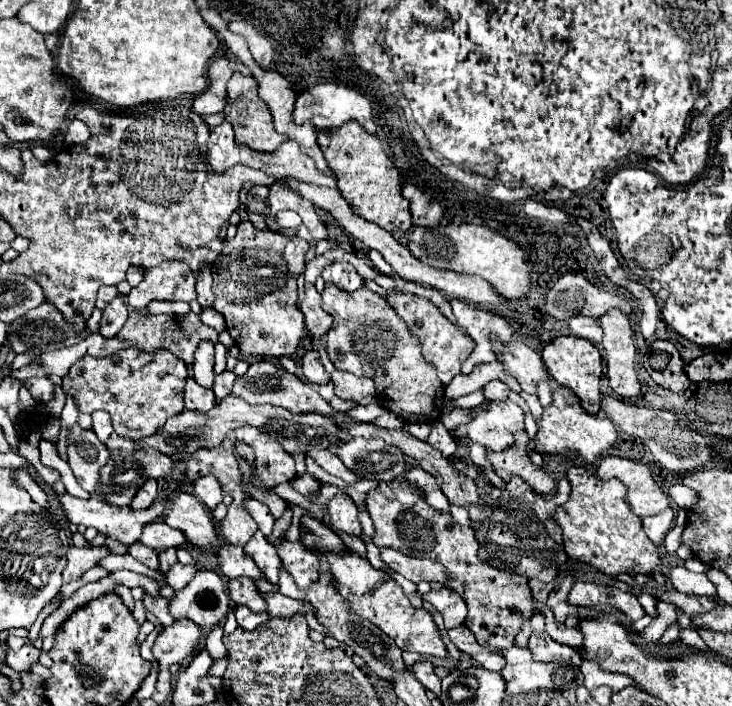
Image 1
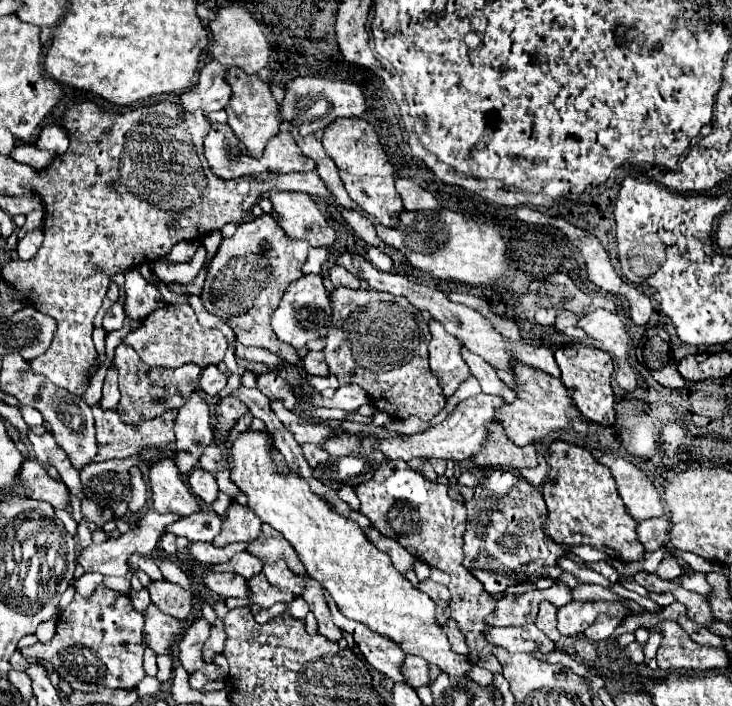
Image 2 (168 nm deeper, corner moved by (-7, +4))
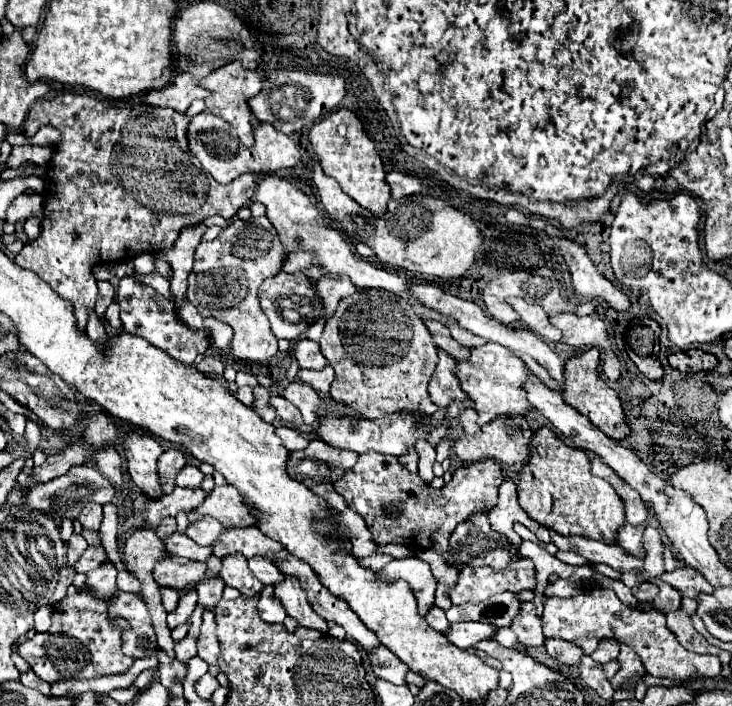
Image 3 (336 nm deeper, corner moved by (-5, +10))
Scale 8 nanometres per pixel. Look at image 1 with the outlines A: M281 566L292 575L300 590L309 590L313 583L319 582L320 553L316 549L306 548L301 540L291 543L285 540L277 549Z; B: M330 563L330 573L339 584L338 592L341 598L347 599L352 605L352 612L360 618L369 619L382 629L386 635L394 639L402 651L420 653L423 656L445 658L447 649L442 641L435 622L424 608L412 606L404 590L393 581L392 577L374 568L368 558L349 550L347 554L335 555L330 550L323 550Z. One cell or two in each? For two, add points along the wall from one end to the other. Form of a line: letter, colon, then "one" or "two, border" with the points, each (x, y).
A: one
B: one

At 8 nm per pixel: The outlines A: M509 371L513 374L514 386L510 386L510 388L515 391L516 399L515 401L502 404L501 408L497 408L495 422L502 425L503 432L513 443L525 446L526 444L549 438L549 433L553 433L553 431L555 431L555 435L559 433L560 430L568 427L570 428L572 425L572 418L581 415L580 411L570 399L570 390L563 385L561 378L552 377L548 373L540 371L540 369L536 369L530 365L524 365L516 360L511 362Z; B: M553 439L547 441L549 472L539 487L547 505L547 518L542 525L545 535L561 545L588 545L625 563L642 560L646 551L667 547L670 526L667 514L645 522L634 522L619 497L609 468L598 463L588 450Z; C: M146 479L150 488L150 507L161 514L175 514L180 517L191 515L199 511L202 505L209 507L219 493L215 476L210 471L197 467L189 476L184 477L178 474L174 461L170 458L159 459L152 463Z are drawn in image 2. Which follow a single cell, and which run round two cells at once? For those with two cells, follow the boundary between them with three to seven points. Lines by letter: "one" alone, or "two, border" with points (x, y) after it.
A: one
B: two, border (638, 522), (635, 528), (636, 540), (644, 551)
C: two, border (185, 477), (184, 479), (189, 490), (201, 505)

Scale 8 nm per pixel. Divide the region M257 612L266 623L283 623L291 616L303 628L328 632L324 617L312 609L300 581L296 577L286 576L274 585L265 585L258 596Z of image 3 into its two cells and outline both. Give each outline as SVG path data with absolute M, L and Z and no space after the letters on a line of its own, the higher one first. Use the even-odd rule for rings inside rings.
M283 574L283 579L278 584L274 584L274 590L276 597L287 610L288 616L296 619L301 627L318 629L324 633L329 631L328 621L325 621L324 617L320 617L315 609L312 609L307 592L304 592L296 577Z
M265 585L258 596L257 612L266 623L283 623L288 617L287 610L281 604L274 585Z

